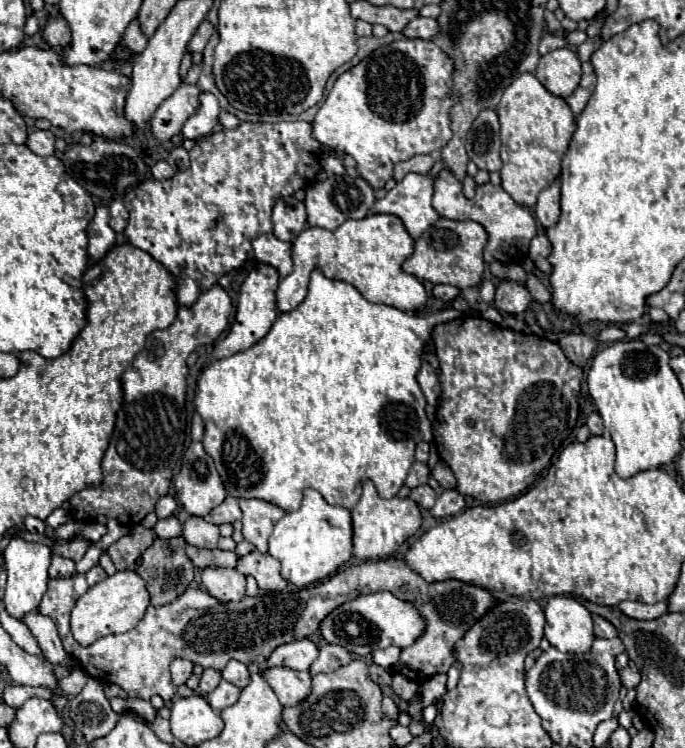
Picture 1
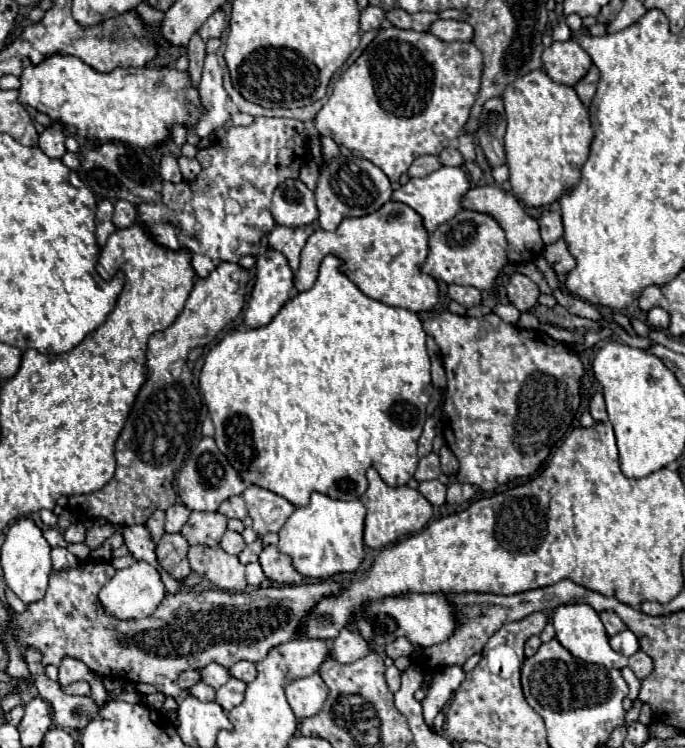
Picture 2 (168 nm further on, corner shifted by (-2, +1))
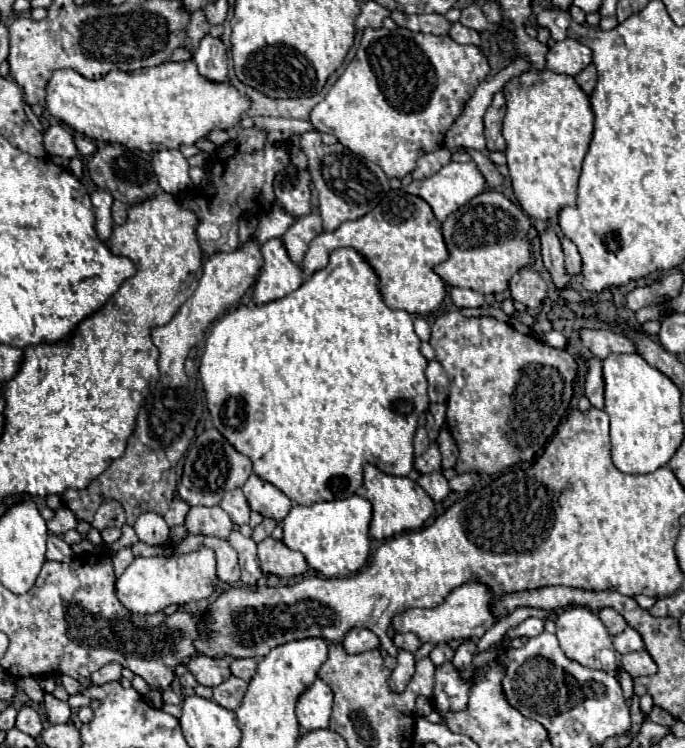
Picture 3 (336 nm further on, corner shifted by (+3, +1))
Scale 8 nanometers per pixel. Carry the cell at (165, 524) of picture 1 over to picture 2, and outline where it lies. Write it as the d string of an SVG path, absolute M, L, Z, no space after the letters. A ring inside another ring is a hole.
M175 503L167 509L167 519L165 519L165 533L179 533L181 527L187 523L189 519L189 509L181 503Z

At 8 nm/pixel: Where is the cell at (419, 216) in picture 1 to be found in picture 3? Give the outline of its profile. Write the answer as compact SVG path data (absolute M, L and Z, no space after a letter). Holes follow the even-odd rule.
M450 161L434 177L428 177L428 179L422 179L422 181L412 181L406 187L406 191L412 193L412 195L422 197L424 201L428 201L428 205L432 207L436 219L442 223L458 207L466 205L470 199L474 199L476 195L480 195L484 191L484 187L486 187L486 179L484 179L484 175L480 173L480 169L476 167L474 161L466 161L466 163Z

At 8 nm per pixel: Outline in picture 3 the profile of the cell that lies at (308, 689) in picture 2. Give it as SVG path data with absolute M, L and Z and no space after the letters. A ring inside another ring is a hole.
M316 679L314 685L298 699L296 715L298 723L306 731L328 727L332 715L332 689L322 679Z

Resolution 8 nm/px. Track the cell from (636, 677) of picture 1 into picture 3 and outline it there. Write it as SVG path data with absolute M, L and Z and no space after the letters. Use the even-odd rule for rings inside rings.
M634 651L634 653L626 653L622 655L622 667L632 675L632 677L640 677L640 675L654 675L658 671L654 659L650 657L648 651Z

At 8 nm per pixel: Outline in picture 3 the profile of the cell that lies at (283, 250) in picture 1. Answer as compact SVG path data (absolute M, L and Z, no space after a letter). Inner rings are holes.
M312 211L308 215L302 215L284 235L282 235L282 241L288 249L288 255L294 263L300 263L304 259L304 253L308 251L308 245L310 241L320 235L324 231L322 227L322 217Z

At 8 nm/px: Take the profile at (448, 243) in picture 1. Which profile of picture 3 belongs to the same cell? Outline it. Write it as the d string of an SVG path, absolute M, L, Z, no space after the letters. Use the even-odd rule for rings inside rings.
M484 191L442 223L450 257L434 271L452 287L466 287L484 295L504 293L510 277L536 261L534 245L528 237L530 227L530 217L518 205L498 191Z

